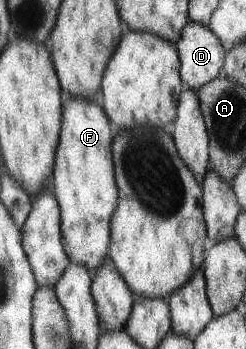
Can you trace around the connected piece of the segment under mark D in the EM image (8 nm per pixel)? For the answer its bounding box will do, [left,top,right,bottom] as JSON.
[173,20,225,91]

